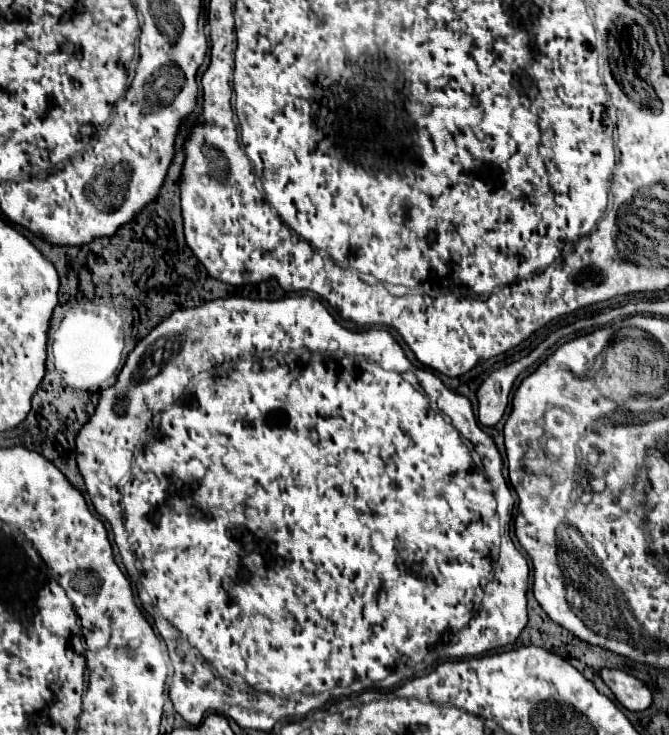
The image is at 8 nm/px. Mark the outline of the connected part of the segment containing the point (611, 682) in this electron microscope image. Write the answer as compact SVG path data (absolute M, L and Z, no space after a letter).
M603 669L601 677L625 709L645 711L647 707L651 707L653 697L651 697L649 687L643 681L635 679L633 675L627 675L617 669Z

